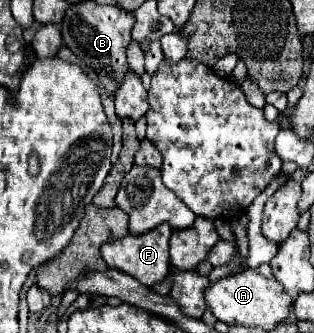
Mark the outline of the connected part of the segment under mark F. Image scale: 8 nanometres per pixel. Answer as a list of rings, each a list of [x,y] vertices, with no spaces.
[[[159,224],[157,228],[145,232],[145,234],[127,234],[121,240],[111,240],[101,246],[101,256],[107,262],[109,268],[117,268],[121,272],[131,274],[145,286],[153,286],[157,282],[163,282],[167,272],[169,272],[169,236],[171,236],[171,226],[169,224]]]

